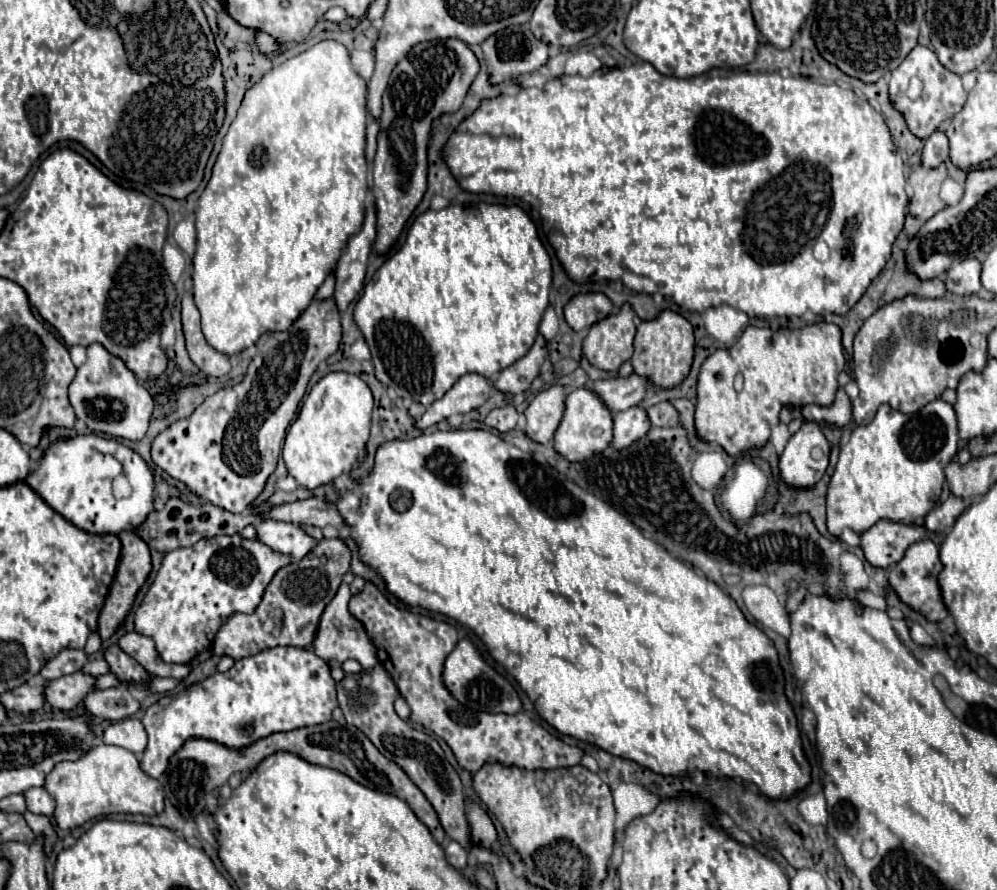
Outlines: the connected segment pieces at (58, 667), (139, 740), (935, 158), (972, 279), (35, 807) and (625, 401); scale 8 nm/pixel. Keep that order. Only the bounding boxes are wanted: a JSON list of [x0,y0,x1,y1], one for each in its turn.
[[41,648,87,680],[101,718,147,754],[923,130,949,168],[947,258,981,294],[23,788,55,818],[593,374,649,412]]

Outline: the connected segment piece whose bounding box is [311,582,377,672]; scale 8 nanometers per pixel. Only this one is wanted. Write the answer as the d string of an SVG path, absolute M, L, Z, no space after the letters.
M343 582L335 594L335 598L327 604L327 608L323 610L323 616L319 618L319 632L315 632L315 644L311 644L311 650L321 656L331 668L337 668L341 666L347 658L355 658L361 662L361 666L369 672L371 668L377 666L377 654L375 654L375 648L365 632L365 628L361 626L359 620L355 620L351 616L351 612L347 610L347 604L349 604L349 598L351 598L351 592L349 592L349 586Z

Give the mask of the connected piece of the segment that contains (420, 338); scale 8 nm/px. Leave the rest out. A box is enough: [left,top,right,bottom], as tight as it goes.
[355,204,552,406]

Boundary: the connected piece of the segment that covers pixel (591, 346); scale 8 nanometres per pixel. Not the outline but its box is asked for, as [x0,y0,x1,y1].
[583,304,635,370]

